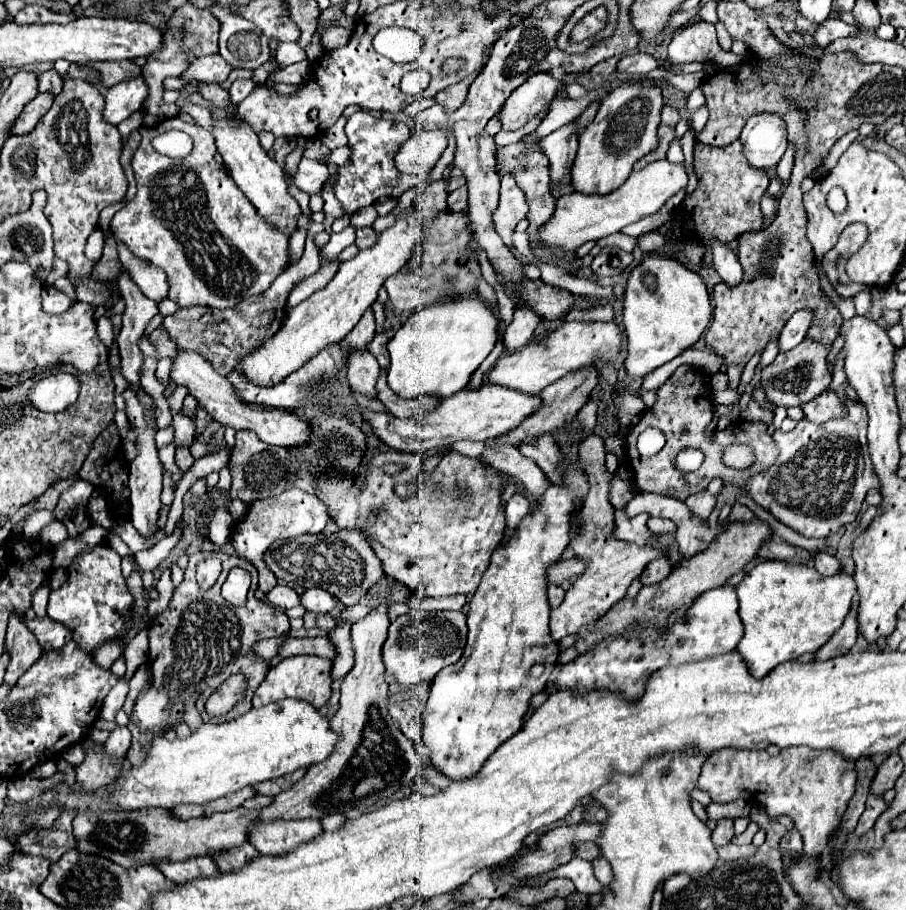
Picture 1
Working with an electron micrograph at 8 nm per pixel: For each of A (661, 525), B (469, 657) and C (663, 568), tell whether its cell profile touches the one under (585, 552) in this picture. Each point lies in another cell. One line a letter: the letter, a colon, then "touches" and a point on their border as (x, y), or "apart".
A: touches (664, 532)
B: touches (585, 479)
C: touches (651, 561)

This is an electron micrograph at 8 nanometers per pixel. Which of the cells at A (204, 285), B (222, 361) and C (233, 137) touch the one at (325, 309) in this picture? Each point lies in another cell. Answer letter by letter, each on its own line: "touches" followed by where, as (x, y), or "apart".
A: apart
B: touches (264, 342)
C: apart

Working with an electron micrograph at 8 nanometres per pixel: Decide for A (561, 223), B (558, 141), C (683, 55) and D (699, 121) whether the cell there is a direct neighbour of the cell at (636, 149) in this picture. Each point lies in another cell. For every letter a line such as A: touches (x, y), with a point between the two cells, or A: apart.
A: touches (607, 193)
B: touches (575, 154)
C: apart
D: apart

